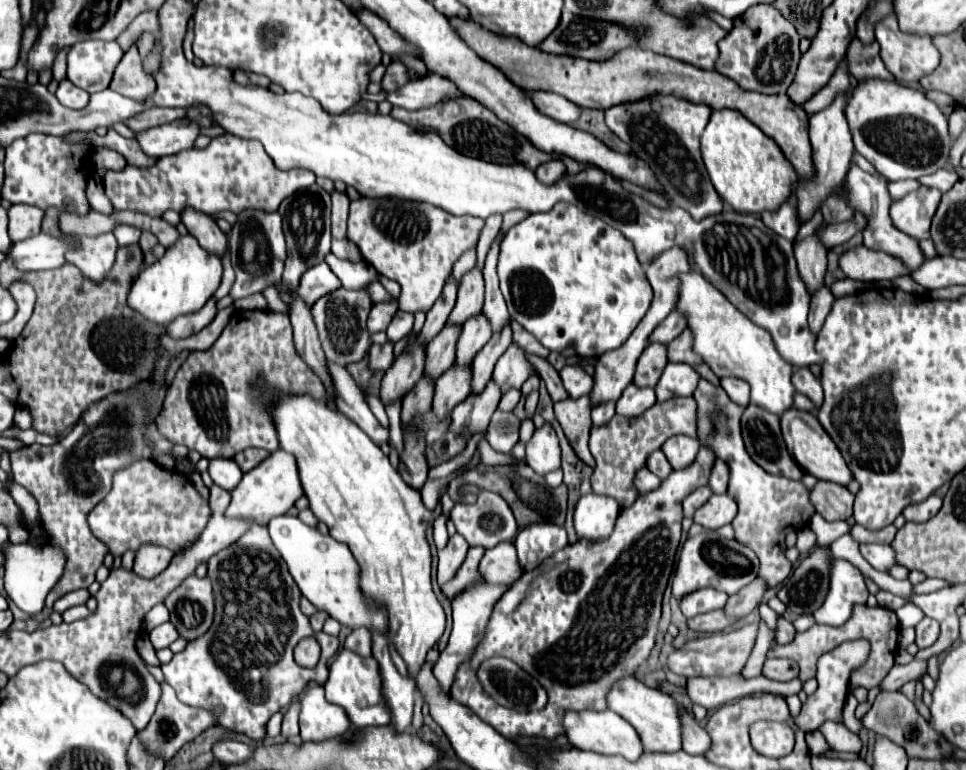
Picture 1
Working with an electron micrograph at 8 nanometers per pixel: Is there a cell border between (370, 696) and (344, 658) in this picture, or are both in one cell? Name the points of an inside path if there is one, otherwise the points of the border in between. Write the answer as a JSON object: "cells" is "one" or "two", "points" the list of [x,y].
{"cells":"one","points":[[366,689],[347,673]]}

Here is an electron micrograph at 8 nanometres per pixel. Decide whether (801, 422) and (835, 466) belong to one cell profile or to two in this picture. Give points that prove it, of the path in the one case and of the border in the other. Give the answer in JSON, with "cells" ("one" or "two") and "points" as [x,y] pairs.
{"cells":"one","points":[[818,447]]}

